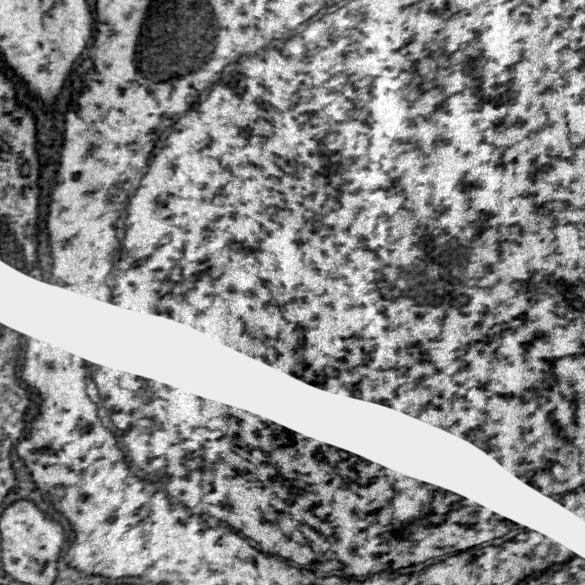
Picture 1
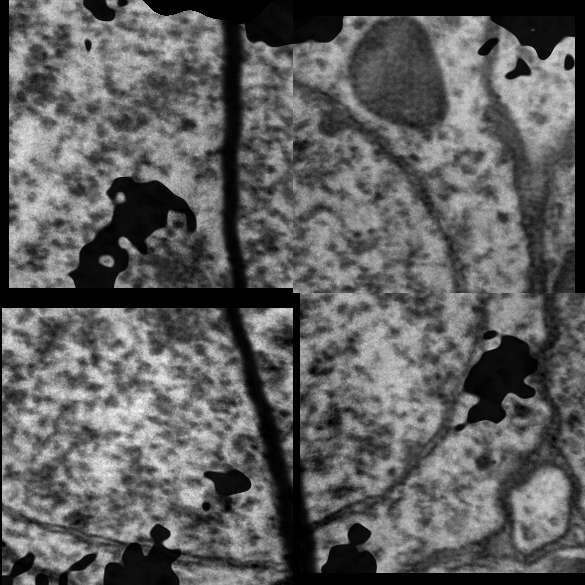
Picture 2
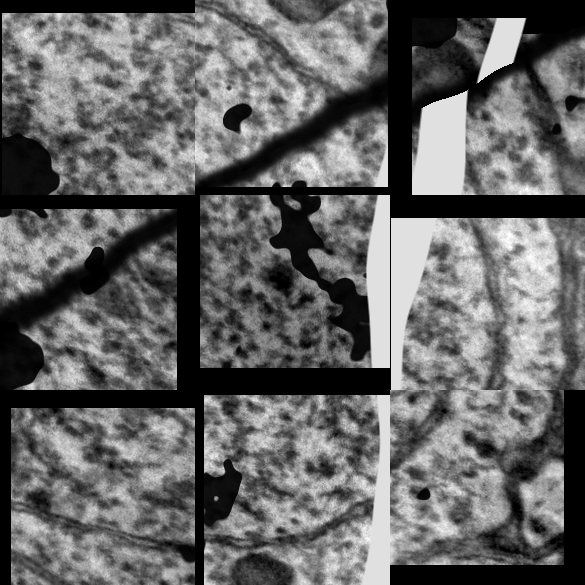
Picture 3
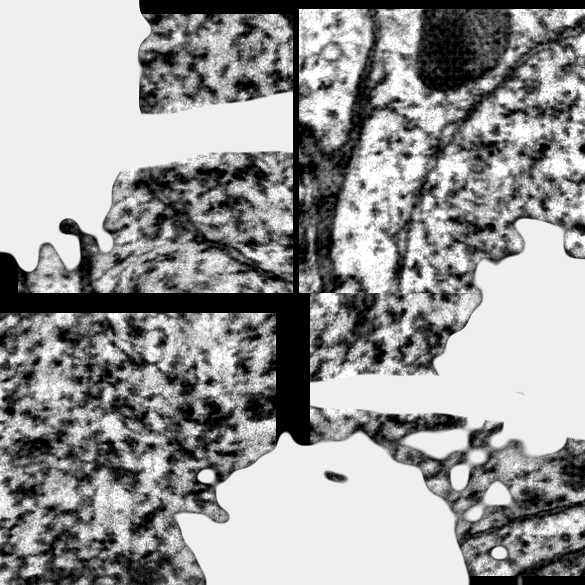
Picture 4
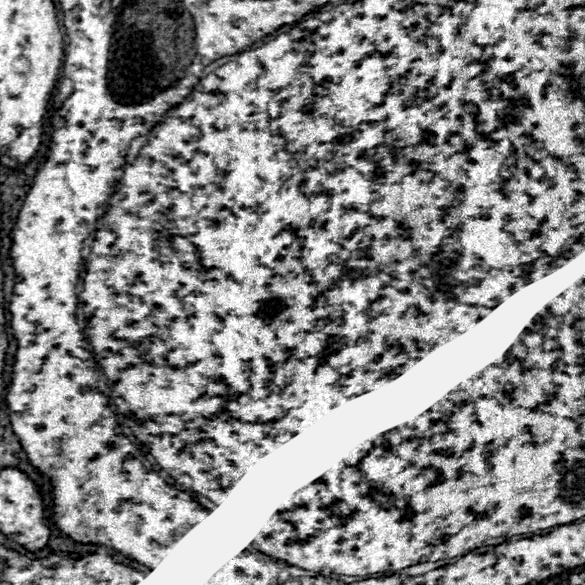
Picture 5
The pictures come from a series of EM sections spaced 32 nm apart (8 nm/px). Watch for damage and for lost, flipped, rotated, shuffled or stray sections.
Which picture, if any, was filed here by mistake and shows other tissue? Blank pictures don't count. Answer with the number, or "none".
none

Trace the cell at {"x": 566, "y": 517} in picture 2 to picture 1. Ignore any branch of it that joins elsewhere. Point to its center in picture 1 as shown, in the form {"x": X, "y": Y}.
{"x": 29, "y": 544}

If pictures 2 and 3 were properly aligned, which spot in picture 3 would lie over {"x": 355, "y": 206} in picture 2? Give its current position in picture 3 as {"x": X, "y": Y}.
{"x": 336, "y": 147}

